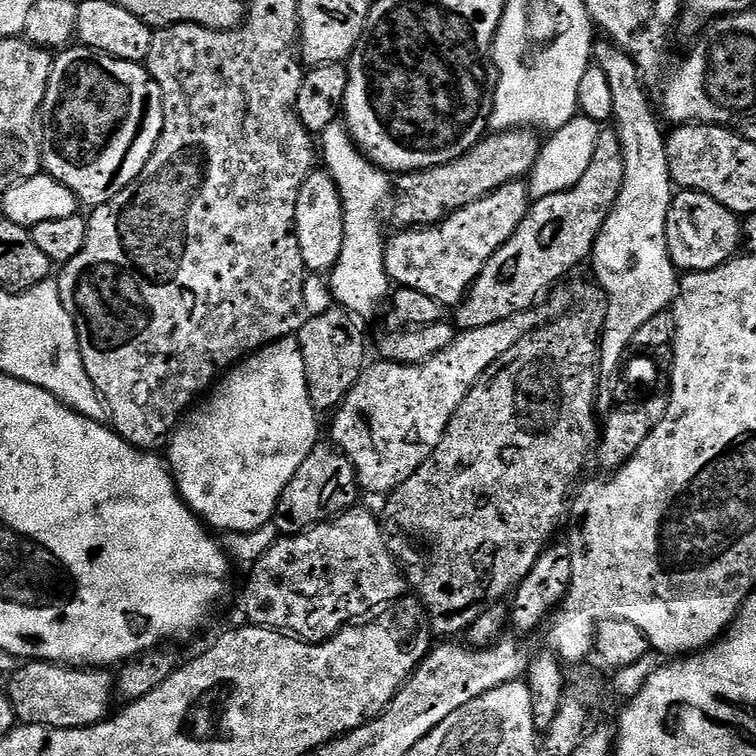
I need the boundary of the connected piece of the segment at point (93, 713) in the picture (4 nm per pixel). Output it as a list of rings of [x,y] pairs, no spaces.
[[[34,660],[24,662],[17,667],[16,671],[7,677],[8,685],[6,691],[10,702],[14,706],[14,714],[20,724],[41,724],[47,728],[88,728],[91,724],[99,724],[101,720],[109,715],[108,707],[114,704],[114,676],[111,671],[104,668],[89,668],[87,666],[65,666],[62,664],[49,664],[47,660]]]

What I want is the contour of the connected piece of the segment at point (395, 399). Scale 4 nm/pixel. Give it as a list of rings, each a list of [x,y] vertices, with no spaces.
[[[556,290],[547,297],[548,312],[544,306],[535,310],[519,312],[514,314],[511,320],[494,322],[490,326],[478,326],[478,330],[469,332],[461,331],[438,354],[434,354],[423,364],[394,364],[391,362],[379,362],[380,364],[369,363],[365,367],[364,373],[358,378],[358,382],[346,394],[346,398],[335,409],[332,420],[331,443],[335,444],[340,451],[346,453],[356,471],[356,477],[361,489],[368,492],[384,492],[391,494],[398,485],[406,482],[426,458],[430,458],[432,451],[442,442],[442,438],[448,429],[448,423],[454,418],[458,406],[468,396],[470,389],[478,382],[478,378],[489,368],[495,360],[510,346],[517,344],[526,334],[539,328],[540,325],[549,323],[550,317],[563,316],[569,311],[568,296],[561,290]]]

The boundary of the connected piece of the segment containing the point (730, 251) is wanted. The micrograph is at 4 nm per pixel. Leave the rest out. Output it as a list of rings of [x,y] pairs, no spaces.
[[[677,191],[666,214],[666,246],[681,273],[705,272],[728,263],[742,248],[742,220],[722,202],[701,192]]]

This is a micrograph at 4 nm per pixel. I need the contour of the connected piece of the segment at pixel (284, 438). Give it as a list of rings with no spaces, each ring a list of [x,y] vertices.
[[[284,336],[272,344],[266,344],[264,347],[253,352],[252,355],[244,357],[239,364],[229,368],[217,379],[214,387],[181,419],[176,425],[175,432],[172,433],[172,439],[166,445],[166,463],[171,471],[172,477],[176,479],[176,491],[187,502],[188,507],[204,521],[209,529],[216,530],[220,528],[221,533],[225,532],[258,532],[263,524],[271,521],[276,512],[276,503],[278,498],[282,498],[282,490],[294,478],[298,466],[306,462],[310,450],[318,442],[316,436],[316,420],[318,413],[312,408],[312,400],[308,397],[308,383],[306,382],[306,366],[302,362],[302,350],[300,342],[296,336]]]

